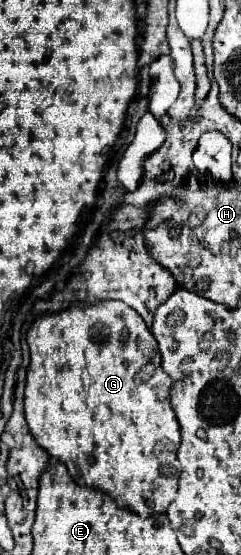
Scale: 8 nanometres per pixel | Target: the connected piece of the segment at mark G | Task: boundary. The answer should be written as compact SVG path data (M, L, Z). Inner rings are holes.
M96 303L96 307L70 307L68 311L60 311L58 315L42 315L34 321L28 331L28 347L30 347L30 367L26 377L26 397L24 411L32 437L36 443L56 461L68 467L72 479L76 479L84 487L98 487L104 495L108 495L116 505L134 511L140 517L166 513L176 491L178 491L178 447L180 447L180 423L170 403L172 379L162 369L160 351L156 347L156 339L152 337L146 323L132 311L132 307L124 307L124 303Z

